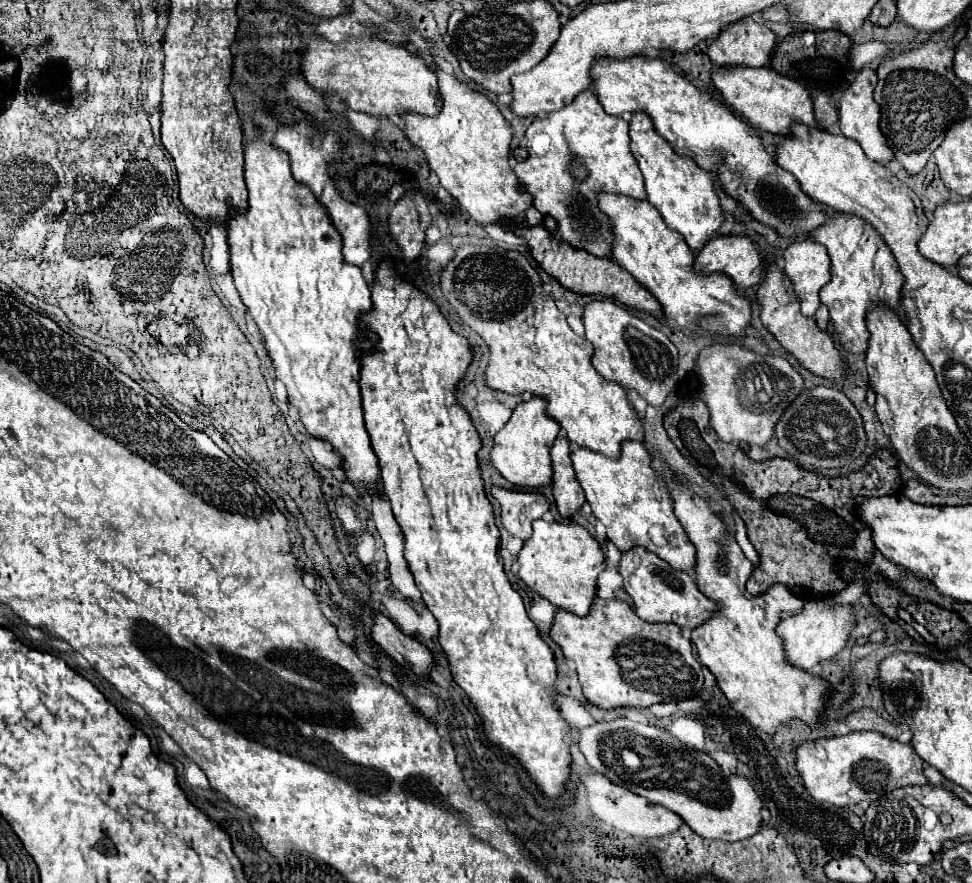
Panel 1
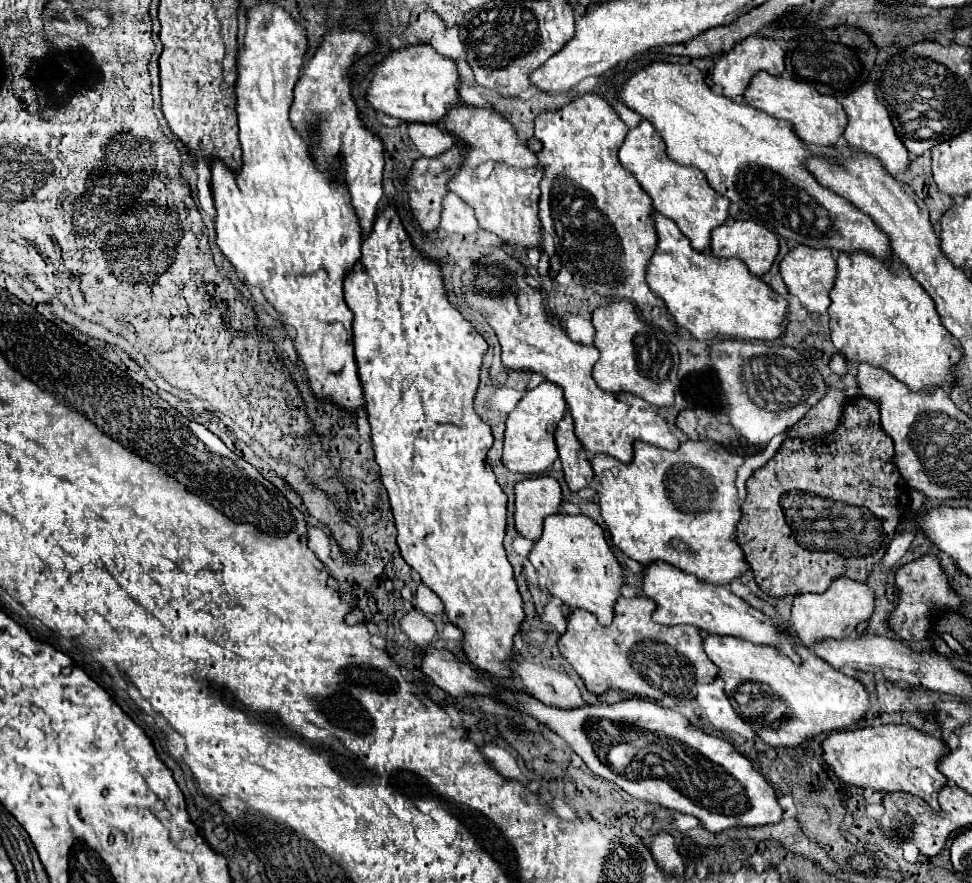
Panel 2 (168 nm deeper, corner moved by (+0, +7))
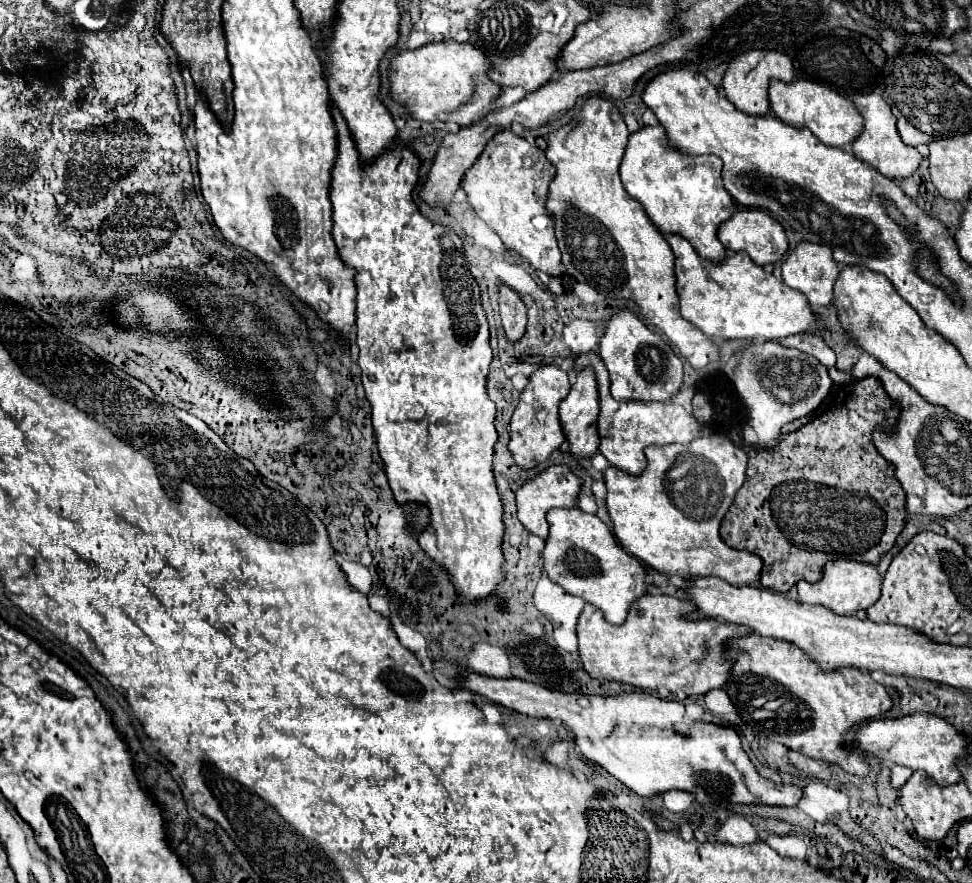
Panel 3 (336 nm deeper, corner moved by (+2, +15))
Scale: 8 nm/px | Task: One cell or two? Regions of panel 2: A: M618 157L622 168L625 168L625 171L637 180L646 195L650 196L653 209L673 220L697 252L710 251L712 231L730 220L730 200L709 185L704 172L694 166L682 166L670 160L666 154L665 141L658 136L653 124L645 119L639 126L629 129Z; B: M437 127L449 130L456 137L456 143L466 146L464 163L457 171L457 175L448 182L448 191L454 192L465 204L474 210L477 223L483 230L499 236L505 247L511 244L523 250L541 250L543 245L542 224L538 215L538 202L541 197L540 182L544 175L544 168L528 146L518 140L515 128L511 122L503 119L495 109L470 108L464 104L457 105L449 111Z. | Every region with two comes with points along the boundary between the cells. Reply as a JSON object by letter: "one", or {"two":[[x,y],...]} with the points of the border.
{"A":"one","B":"one"}

